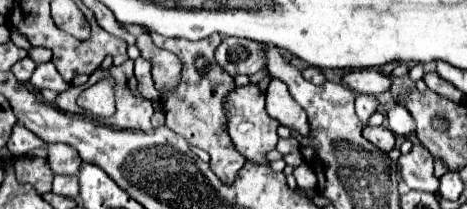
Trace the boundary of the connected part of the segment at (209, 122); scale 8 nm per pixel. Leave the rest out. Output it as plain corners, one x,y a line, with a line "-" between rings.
154,33
152,41
160,49
172,51
182,63
180,83
176,85
174,91
170,91
162,97
162,109
166,113
166,127
172,129
174,133
186,137
186,141
190,145
198,145
204,151
208,151
210,169
214,169
214,173
218,177
222,177
222,181
226,181
226,183
234,181
238,169
242,169
246,159
234,149
234,145
230,145
230,137
226,133
226,127
222,125
222,97
226,97
226,93
230,93
230,89
236,87
234,79
224,69
220,69
214,59
214,51
220,45
222,37
214,35
214,37
206,37
198,43
190,43
190,41
180,41
180,39
158,37

